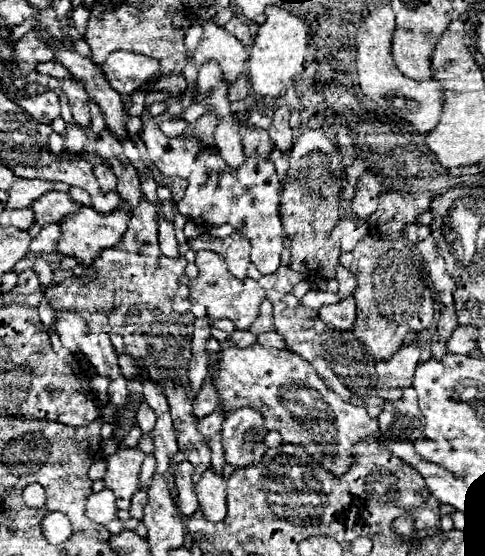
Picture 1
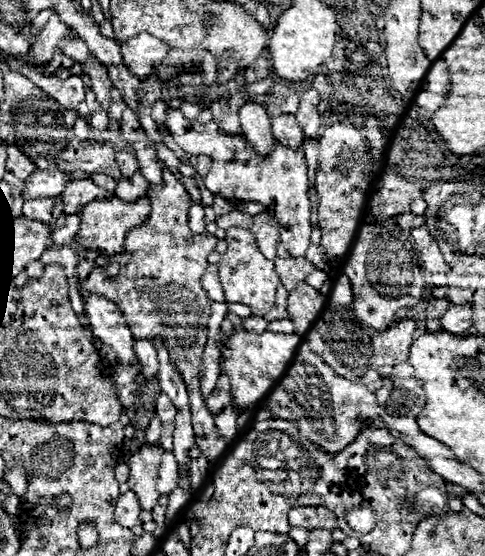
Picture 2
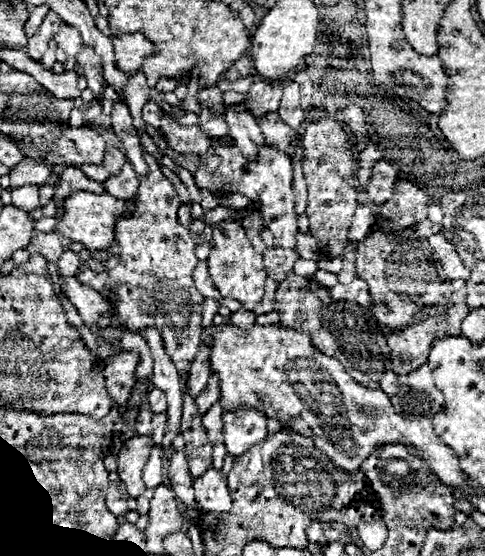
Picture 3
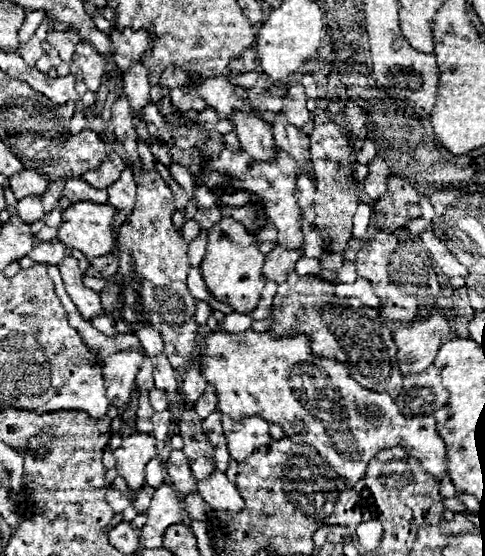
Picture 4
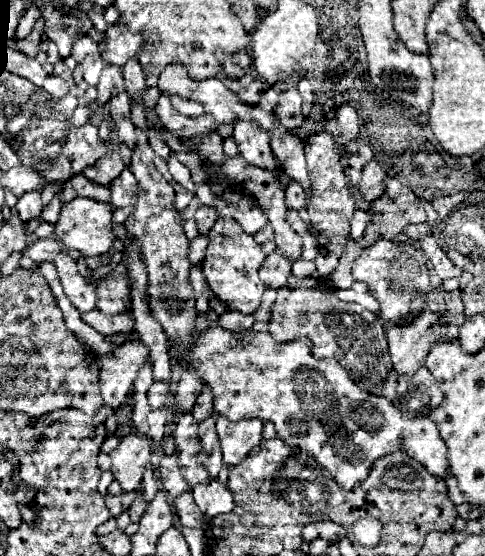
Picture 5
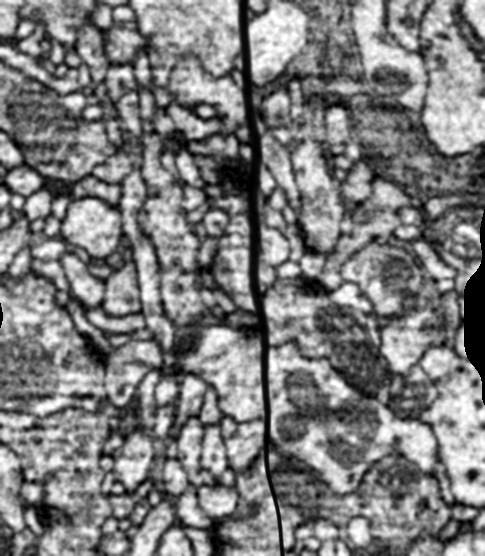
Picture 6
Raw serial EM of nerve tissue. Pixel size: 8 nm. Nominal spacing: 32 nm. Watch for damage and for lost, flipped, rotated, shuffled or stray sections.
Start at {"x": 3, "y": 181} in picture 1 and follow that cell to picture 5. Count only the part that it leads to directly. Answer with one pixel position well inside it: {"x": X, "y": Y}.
{"x": 5, "y": 158}

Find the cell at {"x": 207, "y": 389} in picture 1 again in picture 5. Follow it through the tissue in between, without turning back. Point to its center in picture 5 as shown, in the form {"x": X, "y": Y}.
{"x": 203, "y": 410}

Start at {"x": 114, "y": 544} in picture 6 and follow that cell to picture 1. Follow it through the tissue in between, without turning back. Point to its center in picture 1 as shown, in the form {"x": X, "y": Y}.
{"x": 131, "y": 549}

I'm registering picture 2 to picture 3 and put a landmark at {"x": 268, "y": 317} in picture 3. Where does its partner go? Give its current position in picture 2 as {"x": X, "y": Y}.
{"x": 278, "y": 327}

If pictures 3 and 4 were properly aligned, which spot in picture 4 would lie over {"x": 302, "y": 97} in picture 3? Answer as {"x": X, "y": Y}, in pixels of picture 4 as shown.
{"x": 308, "y": 97}

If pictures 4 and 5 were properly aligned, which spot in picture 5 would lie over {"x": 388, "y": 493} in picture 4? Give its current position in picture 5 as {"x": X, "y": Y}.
{"x": 391, "y": 495}

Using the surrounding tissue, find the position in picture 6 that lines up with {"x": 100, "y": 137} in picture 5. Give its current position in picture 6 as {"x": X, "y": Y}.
{"x": 109, "y": 136}

